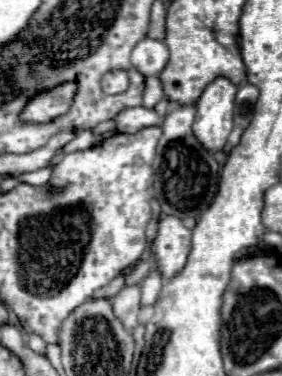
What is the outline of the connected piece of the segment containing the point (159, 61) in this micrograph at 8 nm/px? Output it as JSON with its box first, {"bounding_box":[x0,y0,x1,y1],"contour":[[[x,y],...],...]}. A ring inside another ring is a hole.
{"bounding_box":[132,38,168,76],"contour":[[[144,38],[132,50],[132,64],[144,76],[158,76],[168,62],[168,48],[162,40]]]}

